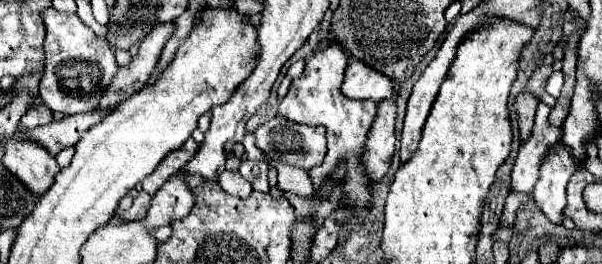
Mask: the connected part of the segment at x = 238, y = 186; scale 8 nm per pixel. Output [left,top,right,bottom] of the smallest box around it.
[219,171,251,199]

